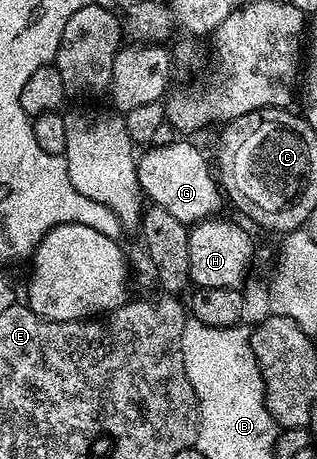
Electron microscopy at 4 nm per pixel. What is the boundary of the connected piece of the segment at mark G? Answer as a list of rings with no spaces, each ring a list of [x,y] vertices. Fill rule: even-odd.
[[[177,139],[169,145],[152,145],[145,148],[136,163],[137,179],[141,194],[151,204],[166,207],[166,211],[170,211],[174,219],[195,223],[217,216],[221,212],[222,190],[210,168],[209,158],[207,161],[200,154],[199,147],[188,141],[191,140]]]

